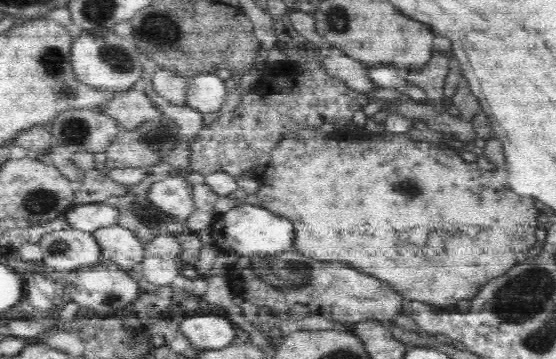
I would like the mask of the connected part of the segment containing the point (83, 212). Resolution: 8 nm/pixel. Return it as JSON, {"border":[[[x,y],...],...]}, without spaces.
{"border":[[[106,202],[75,205],[64,216],[72,228],[94,232],[99,228],[116,225],[120,210]]]}

